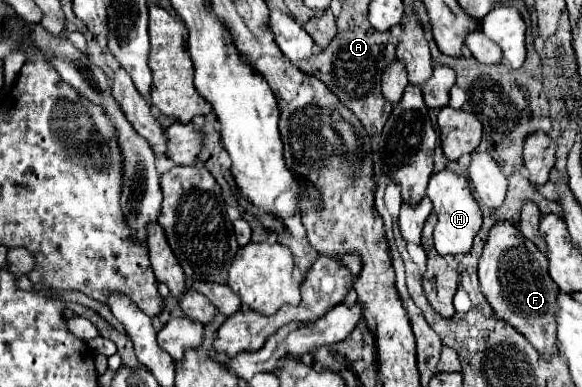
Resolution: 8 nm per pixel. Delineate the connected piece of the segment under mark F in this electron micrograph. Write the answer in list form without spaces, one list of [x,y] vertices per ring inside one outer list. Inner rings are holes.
[[[497,224],[479,258],[479,286],[493,308],[493,316],[521,332],[545,360],[557,352],[555,314],[559,296],[559,286],[553,284],[547,266],[547,256],[531,240],[525,240],[513,224]]]

